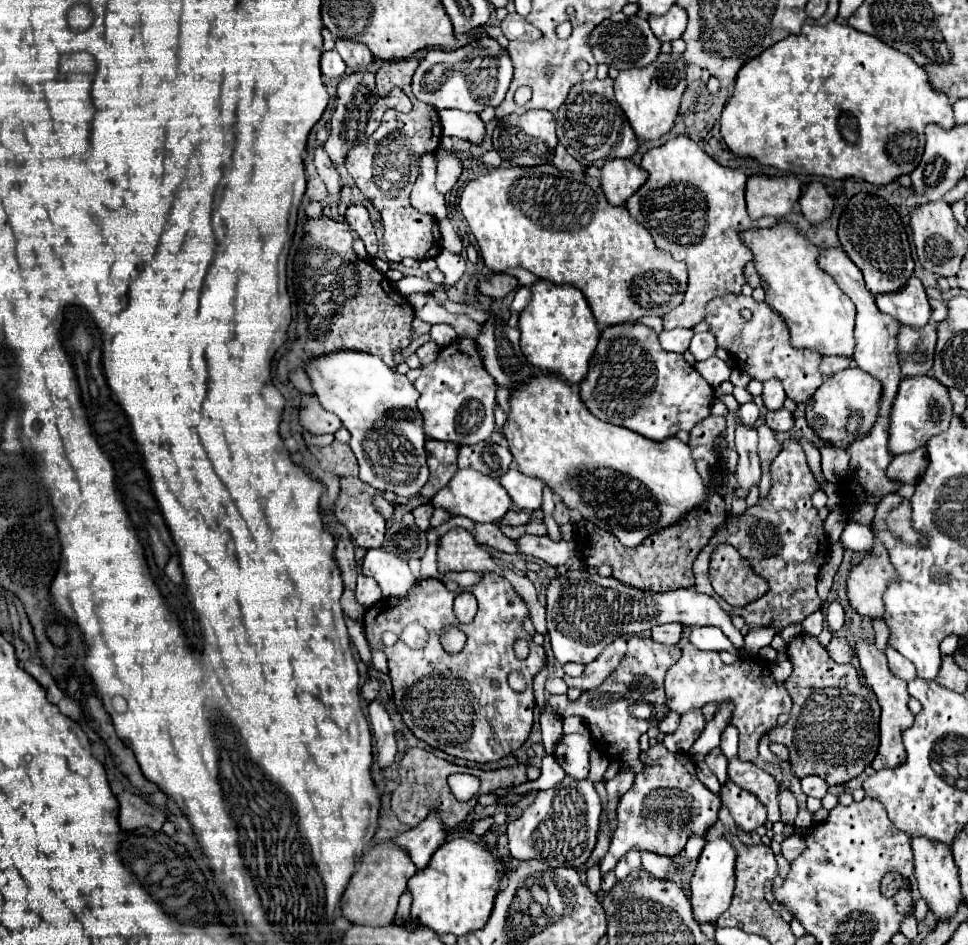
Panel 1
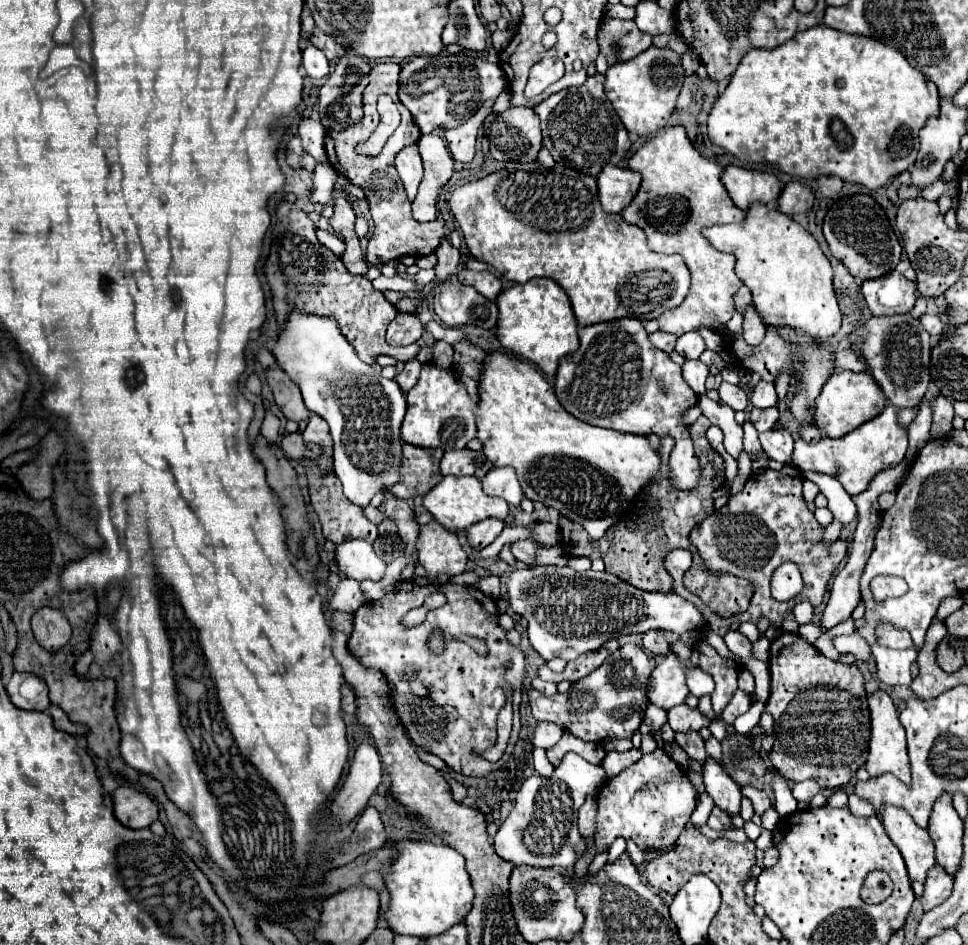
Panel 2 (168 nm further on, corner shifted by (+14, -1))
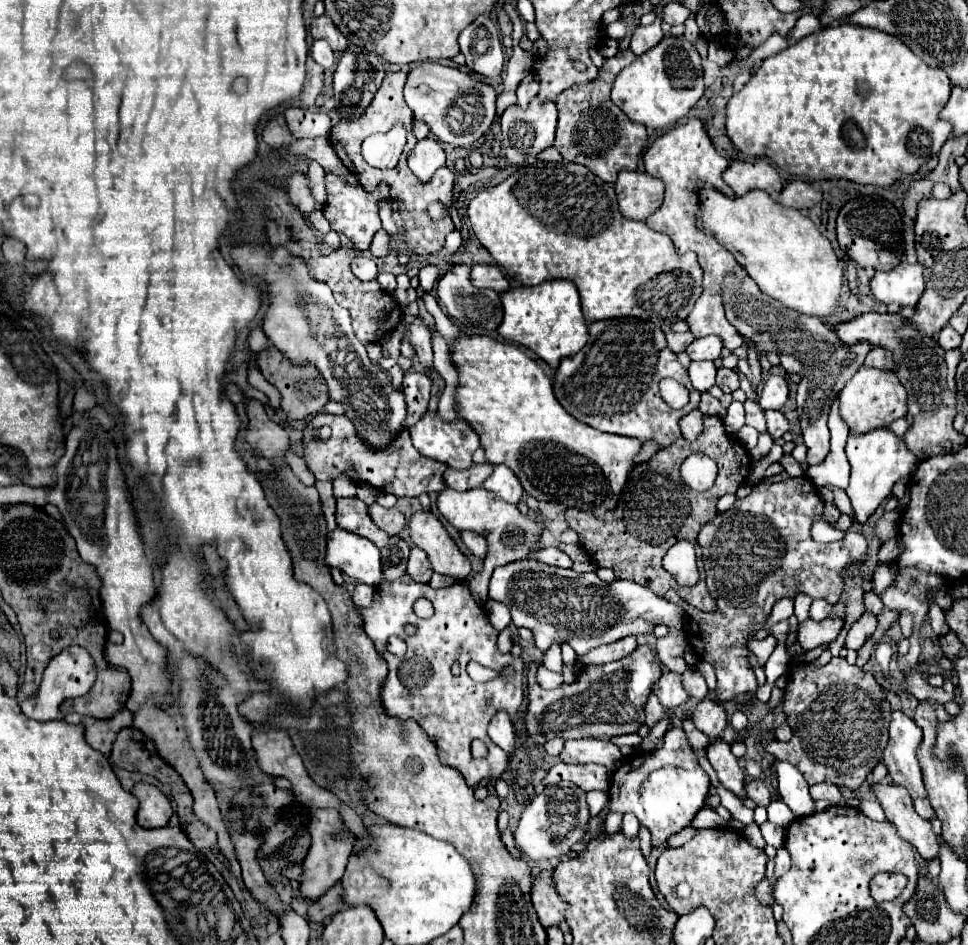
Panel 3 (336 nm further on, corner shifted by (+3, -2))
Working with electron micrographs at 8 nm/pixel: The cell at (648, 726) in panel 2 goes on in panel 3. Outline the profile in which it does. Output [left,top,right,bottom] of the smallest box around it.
[645,694,669,728]

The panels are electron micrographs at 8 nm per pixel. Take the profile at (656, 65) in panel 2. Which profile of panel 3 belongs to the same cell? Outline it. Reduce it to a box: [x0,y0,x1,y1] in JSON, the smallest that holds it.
[611,36,705,130]

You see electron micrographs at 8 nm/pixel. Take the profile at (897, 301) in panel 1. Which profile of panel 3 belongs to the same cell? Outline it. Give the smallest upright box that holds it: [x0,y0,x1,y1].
[871,262,925,306]

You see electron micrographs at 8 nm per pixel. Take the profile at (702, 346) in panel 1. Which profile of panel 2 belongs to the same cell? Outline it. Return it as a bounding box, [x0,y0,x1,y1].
[676,331,706,359]

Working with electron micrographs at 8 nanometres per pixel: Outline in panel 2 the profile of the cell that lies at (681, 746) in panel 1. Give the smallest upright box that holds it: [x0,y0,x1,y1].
[668,705,708,733]

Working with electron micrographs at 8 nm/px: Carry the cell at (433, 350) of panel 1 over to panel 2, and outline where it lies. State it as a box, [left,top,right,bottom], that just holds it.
[396,359,420,393]

